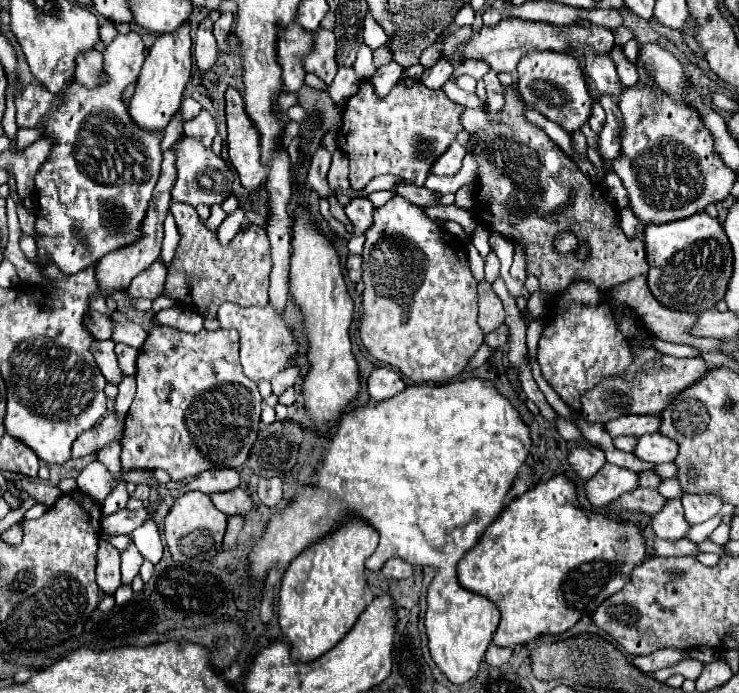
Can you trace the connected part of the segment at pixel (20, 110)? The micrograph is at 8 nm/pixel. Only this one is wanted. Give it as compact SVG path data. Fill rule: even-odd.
M21 84L19 96L15 98L19 128L35 126L37 122L41 122L47 116L49 104L53 102L53 98L55 94L51 94L49 90L45 90L39 84L31 84L31 86Z

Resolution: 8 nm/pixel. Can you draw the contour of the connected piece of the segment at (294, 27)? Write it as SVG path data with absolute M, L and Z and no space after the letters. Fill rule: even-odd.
M297 22L289 24L289 28L281 30L279 48L279 64L283 68L283 80L287 92L299 92L305 84L305 68L303 58L309 56L315 48L315 34L301 28Z

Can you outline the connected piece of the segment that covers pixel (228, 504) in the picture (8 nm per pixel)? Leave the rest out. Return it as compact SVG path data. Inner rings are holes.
M235 488L235 490L223 492L223 494L211 494L211 498L213 498L215 506L221 512L225 512L227 516L235 516L235 514L245 516L247 512L253 510L253 500L251 500L249 492L243 488Z

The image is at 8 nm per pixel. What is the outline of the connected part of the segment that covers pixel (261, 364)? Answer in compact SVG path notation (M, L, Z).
M221 304L217 318L221 322L221 328L235 328L241 336L241 366L245 374L255 380L271 380L271 376L283 368L287 368L287 362L297 352L297 344L285 326L283 316L277 316L271 306L265 308L241 308L237 304Z

